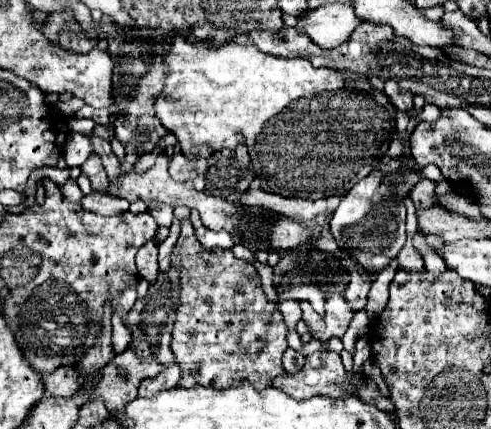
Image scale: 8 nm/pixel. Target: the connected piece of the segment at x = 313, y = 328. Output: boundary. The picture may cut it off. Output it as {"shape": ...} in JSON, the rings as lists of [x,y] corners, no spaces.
{"shape":[[[327,291],[325,295],[327,295],[325,317],[317,315],[307,301],[301,301],[301,311],[303,311],[303,319],[309,325],[309,333],[321,341],[327,341],[329,337],[343,337],[355,315],[343,293]]]}

